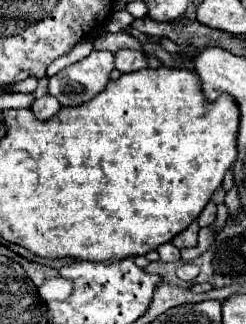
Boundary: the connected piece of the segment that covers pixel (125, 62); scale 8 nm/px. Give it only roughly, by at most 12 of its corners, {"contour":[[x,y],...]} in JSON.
{"contour":[[120,50],[114,54],[116,68],[134,72],[148,68],[140,50]]}

